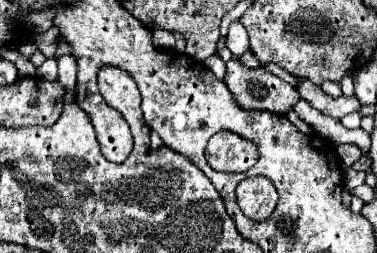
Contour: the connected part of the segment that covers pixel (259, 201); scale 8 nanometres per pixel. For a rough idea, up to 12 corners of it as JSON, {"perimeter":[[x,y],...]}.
{"perimeter":[[247,177],[235,192],[241,211],[269,219],[279,199],[267,177]]}

